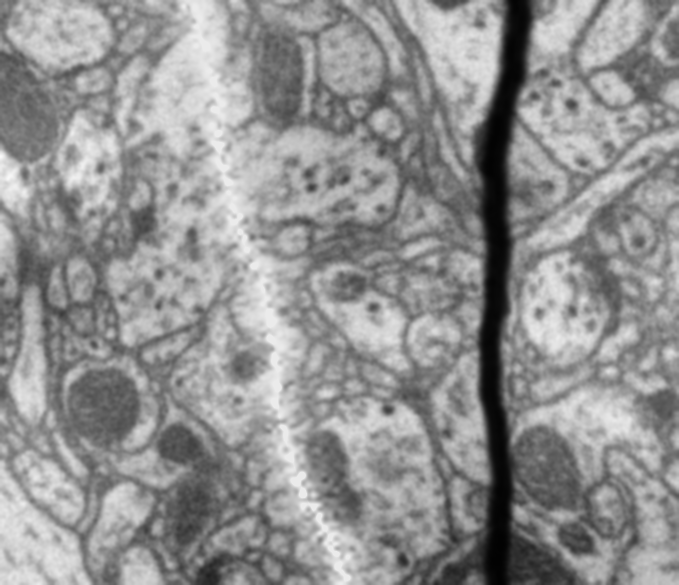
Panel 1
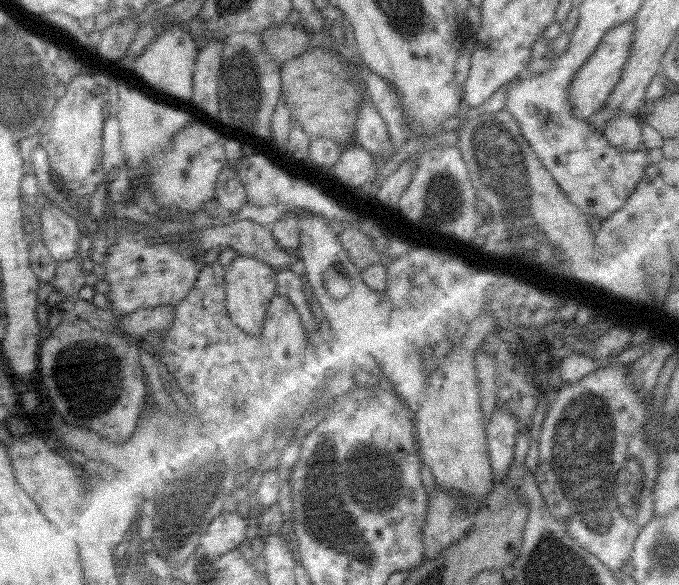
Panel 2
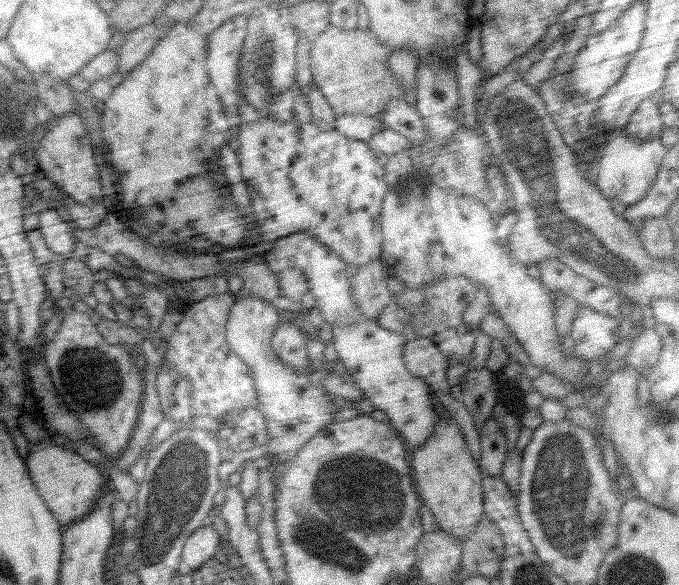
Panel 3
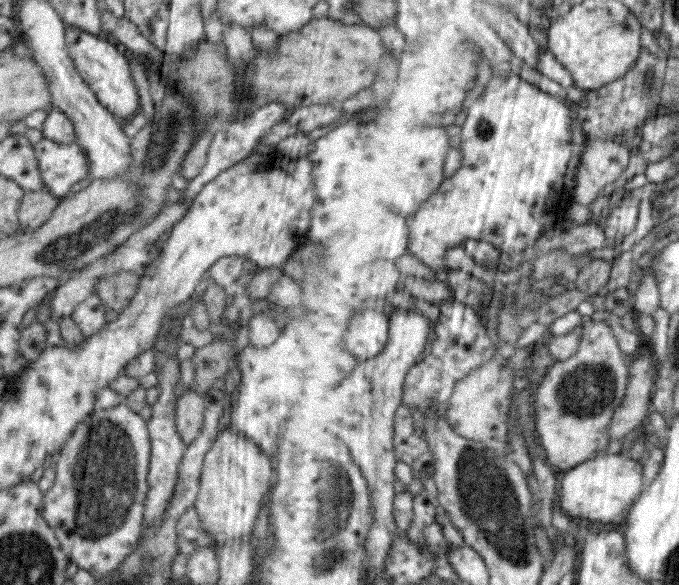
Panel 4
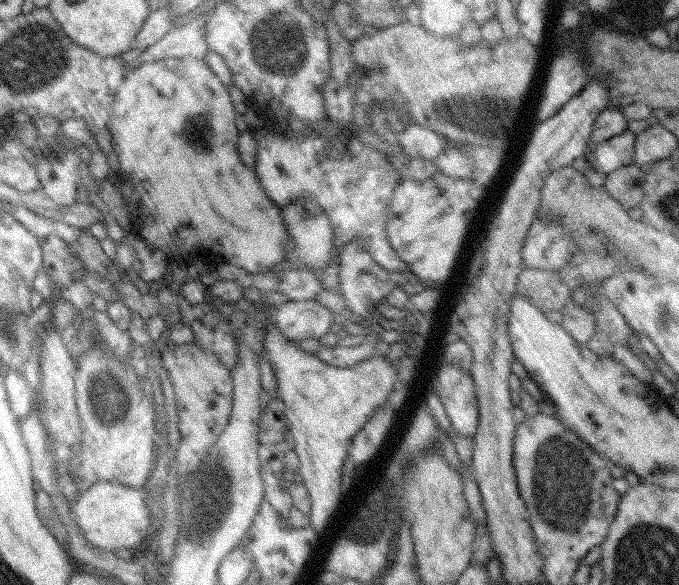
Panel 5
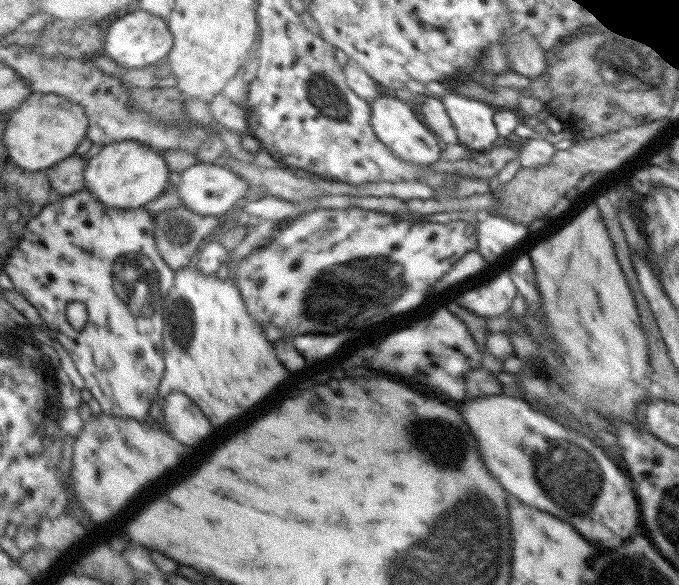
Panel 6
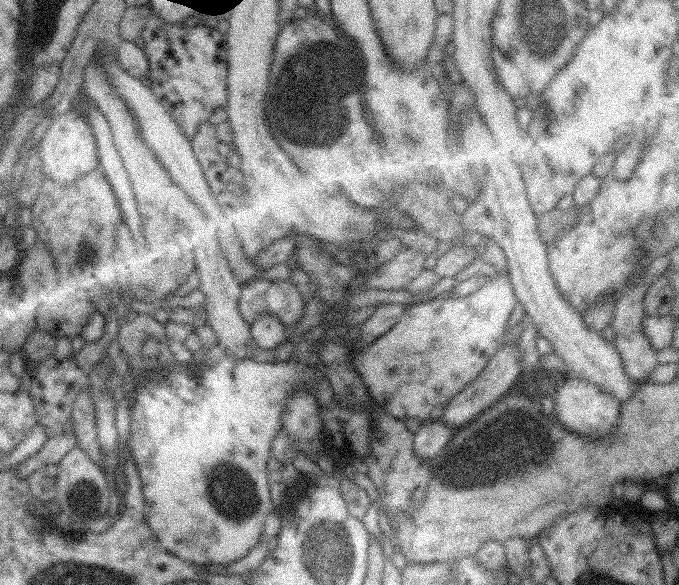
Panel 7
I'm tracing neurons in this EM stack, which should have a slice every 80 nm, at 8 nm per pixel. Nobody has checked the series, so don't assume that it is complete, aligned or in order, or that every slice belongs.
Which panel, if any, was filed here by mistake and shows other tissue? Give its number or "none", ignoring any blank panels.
6

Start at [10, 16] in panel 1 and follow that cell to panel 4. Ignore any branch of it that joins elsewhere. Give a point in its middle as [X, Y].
[595, 43]

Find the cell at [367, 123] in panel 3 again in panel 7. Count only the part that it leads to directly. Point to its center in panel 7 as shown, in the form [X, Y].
[428, 441]

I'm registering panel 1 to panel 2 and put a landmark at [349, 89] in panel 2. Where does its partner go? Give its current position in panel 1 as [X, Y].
[386, 48]

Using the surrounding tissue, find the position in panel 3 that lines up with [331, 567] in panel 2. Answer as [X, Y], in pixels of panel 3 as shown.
[311, 572]

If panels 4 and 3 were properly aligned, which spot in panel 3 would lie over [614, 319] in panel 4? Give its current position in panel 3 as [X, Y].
[62, 309]

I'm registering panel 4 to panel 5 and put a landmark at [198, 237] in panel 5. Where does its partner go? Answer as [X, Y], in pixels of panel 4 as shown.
[482, 240]

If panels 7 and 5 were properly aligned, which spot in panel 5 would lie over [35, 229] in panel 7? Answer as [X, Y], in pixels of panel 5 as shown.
[65, 451]

